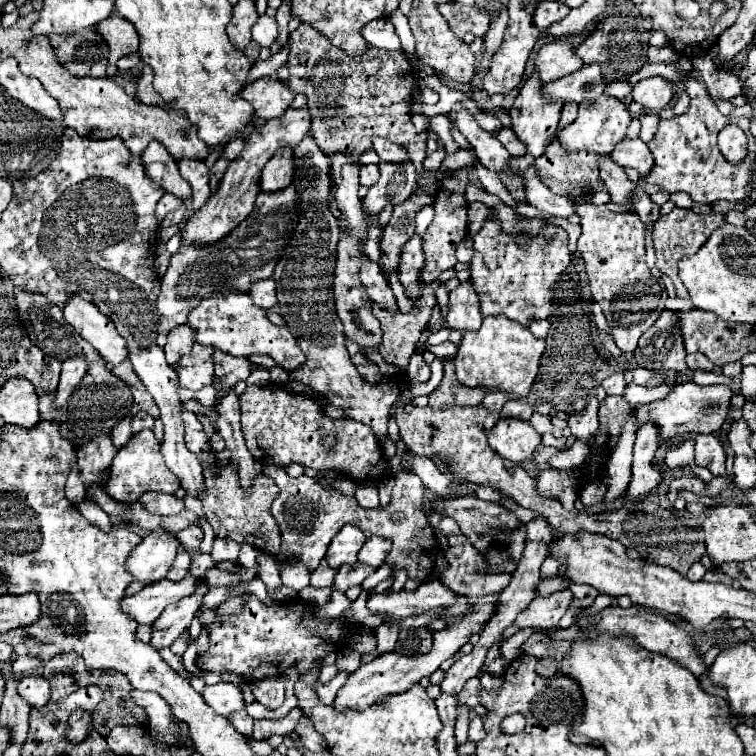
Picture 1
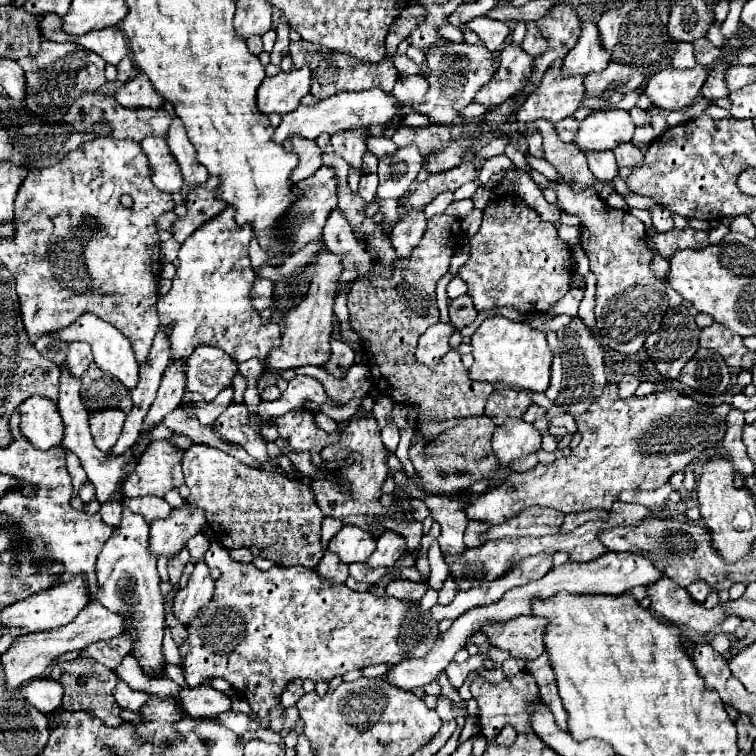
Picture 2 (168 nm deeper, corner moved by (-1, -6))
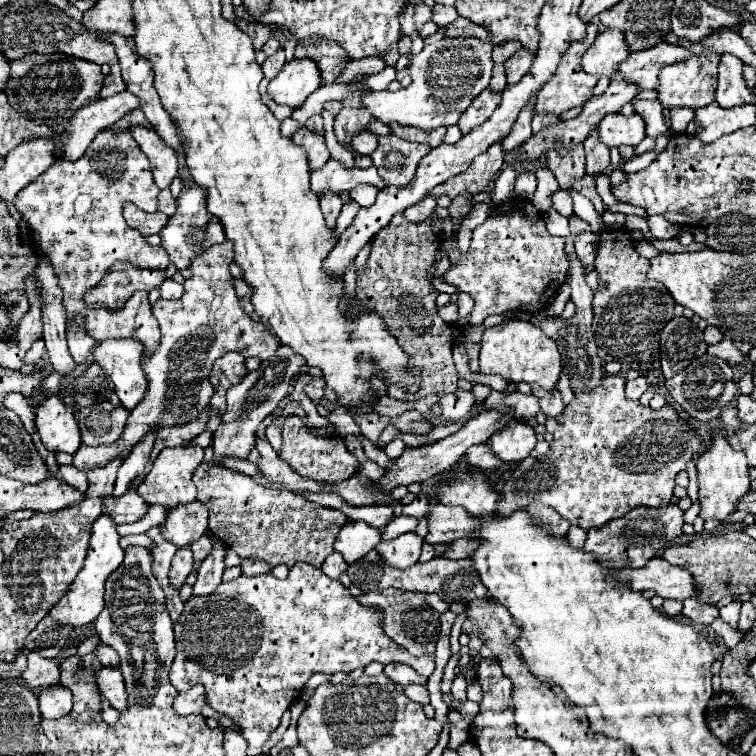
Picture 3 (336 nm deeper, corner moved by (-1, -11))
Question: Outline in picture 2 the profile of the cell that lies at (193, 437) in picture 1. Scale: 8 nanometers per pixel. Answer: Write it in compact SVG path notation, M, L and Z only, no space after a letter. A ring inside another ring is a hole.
M193 443L183 453L183 475L191 491L187 503L205 511L207 525L223 547L247 547L255 557L271 559L273 563L295 559L299 565L317 567L321 561L325 553L321 547L323 513L315 507L315 497L307 481L279 471L267 475L267 471L243 465L235 457L205 443Z

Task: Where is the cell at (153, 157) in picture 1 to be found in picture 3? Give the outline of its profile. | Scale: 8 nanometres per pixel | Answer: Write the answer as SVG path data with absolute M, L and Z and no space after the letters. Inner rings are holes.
M131 126L129 132L135 138L135 142L139 144L139 148L143 150L143 154L149 158L155 184L159 188L167 188L179 170L175 150L171 150L167 144L163 144L163 140L159 140L157 132L151 128Z

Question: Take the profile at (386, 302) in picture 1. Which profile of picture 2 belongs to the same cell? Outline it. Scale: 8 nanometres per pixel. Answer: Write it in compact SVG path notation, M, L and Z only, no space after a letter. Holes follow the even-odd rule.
M333 209L329 215L329 221L323 229L323 241L331 249L331 253L335 253L341 259L341 265L345 269L357 269L361 277L371 275L375 261L357 243L347 219L337 209Z

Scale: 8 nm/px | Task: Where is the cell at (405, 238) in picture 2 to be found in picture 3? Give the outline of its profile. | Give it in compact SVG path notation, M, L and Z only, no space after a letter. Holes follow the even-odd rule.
M427 196L427 198L421 200L419 204L407 208L407 212L403 212L403 216L405 216L407 220L411 220L411 222L425 222L425 220L433 214L435 206L437 206L437 200L435 200L433 196Z

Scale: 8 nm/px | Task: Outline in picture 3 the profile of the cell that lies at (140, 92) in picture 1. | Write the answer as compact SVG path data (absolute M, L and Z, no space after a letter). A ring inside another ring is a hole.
M125 90L109 98L97 98L85 108L79 108L61 132L63 158L71 162L79 160L99 130L113 126L119 118L137 106L139 100L135 100L135 96Z

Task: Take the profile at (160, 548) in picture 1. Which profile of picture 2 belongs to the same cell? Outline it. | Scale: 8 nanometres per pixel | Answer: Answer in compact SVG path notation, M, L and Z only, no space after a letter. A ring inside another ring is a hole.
M183 503L183 507L173 509L167 519L159 523L151 523L151 537L149 537L149 553L153 559L167 557L173 559L191 539L195 533L201 531L205 525L203 511Z

